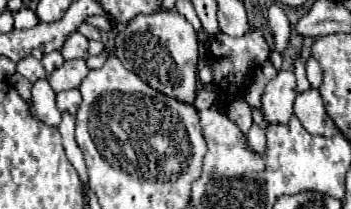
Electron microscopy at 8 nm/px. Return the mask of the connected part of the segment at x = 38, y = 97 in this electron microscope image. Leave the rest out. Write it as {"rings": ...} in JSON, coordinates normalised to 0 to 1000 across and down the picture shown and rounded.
{"rings":[[[111,378],[105,397],[94,397],[83,531],[100,569],[123,579],[128,598],[162,608],[174,589],[174,541],[160,502],[160,450],[151,445],[134,378]]]}

